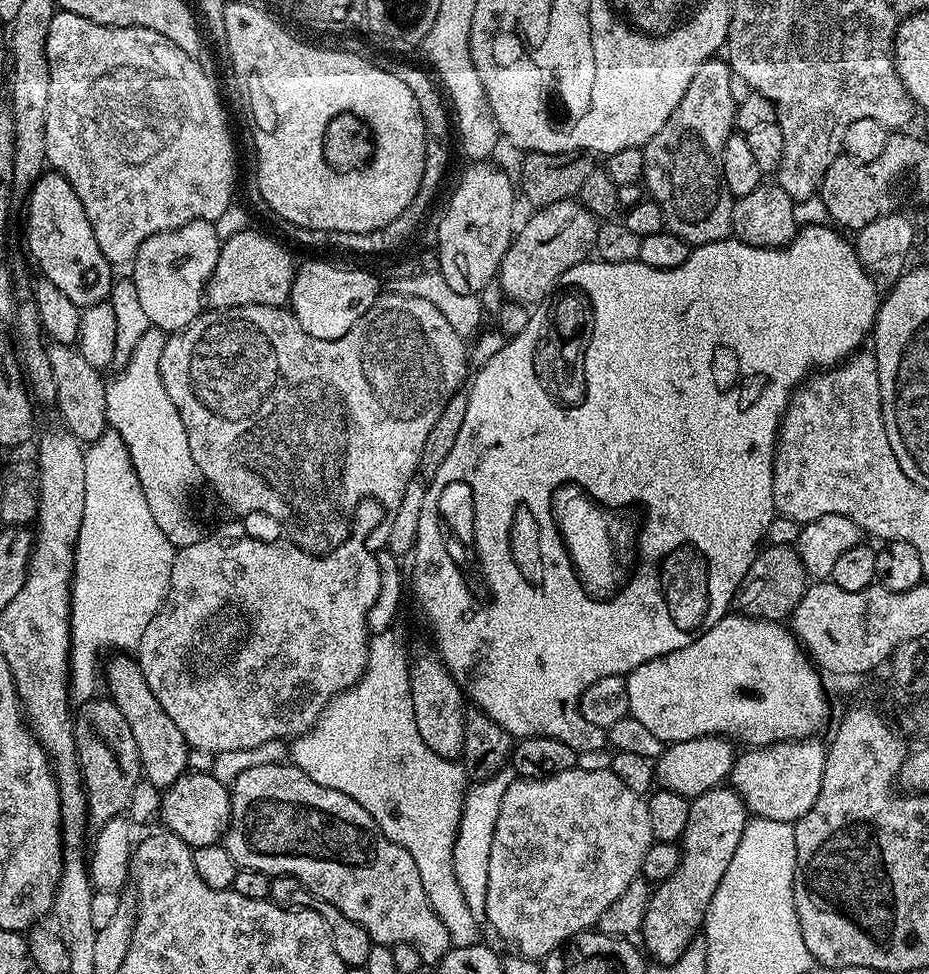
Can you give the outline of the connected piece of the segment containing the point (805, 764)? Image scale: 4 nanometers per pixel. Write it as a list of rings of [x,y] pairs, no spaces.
[[[816,738],[781,740],[767,748],[749,747],[737,755],[732,763],[730,786],[744,799],[753,817],[795,825],[818,802],[828,757],[825,745],[818,741]]]

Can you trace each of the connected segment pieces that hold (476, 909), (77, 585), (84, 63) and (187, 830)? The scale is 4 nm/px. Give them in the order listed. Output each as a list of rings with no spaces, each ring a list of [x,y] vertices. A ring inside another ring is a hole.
[[[509,766],[490,778],[475,781],[464,794],[464,809],[454,842],[454,874],[458,878],[458,886],[462,886],[462,898],[466,898],[466,906],[470,906],[470,914],[479,921],[484,920],[486,881],[490,875],[490,842],[494,842],[498,810],[502,810],[502,798],[517,778],[515,768]]]
[[[106,430],[98,439],[91,441],[84,449],[84,461],[86,462],[86,510],[82,510],[82,526],[78,530],[78,542],[76,543],[76,564],[72,568],[72,654],[70,657],[70,692],[80,702],[91,701],[97,695],[96,679],[100,680],[102,676],[100,655],[103,654],[104,648],[128,650],[124,648],[135,649],[139,645],[142,634],[146,634],[146,626],[150,626],[154,614],[163,604],[165,596],[168,595],[168,579],[177,553],[177,549],[173,548],[166,538],[166,534],[162,534],[162,530],[158,530],[158,522],[154,522],[154,514],[150,514],[146,494],[142,494],[142,482],[138,482],[138,474],[130,462],[130,450],[126,450],[126,442],[122,442],[119,434],[114,430]]]
[[[57,11],[50,22],[50,34],[46,38],[46,58],[50,74],[50,99],[46,101],[46,154],[48,163],[61,176],[67,178],[70,186],[74,186],[74,194],[86,206],[86,218],[90,218],[90,226],[94,230],[94,238],[98,238],[98,246],[102,254],[114,266],[131,265],[132,259],[146,238],[159,232],[169,232],[181,228],[191,220],[215,221],[226,208],[234,203],[232,191],[236,188],[236,148],[232,145],[232,136],[228,133],[228,120],[224,117],[224,108],[220,105],[220,96],[212,85],[210,77],[197,57],[186,54],[186,50],[178,50],[170,38],[145,28],[111,28],[90,22],[78,14]]]
[[[189,771],[161,795],[158,816],[164,819],[167,831],[182,838],[192,849],[218,844],[232,824],[232,793],[229,785],[211,772]]]

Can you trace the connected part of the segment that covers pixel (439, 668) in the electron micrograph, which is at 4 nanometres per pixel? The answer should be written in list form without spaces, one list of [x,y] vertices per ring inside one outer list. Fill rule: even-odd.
[[[435,654],[420,656],[411,661],[410,664],[410,690],[414,698],[414,722],[418,722],[418,734],[422,734],[422,742],[434,750],[442,758],[453,762],[459,761],[464,754],[464,739],[466,738],[466,726],[464,717],[466,715],[466,697],[464,691],[454,682],[454,678],[448,672],[446,665],[440,661],[440,657]]]

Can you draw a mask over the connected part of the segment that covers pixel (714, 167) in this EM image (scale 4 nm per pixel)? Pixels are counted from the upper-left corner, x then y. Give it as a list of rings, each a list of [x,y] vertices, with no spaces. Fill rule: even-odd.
[[[713,58],[705,60],[700,65],[700,69],[694,74],[694,78],[690,82],[690,86],[686,86],[686,94],[682,94],[682,102],[678,102],[678,106],[674,106],[674,110],[670,114],[670,118],[666,118],[666,126],[662,126],[662,130],[658,130],[658,134],[654,134],[654,138],[649,144],[645,144],[642,151],[644,154],[644,178],[643,185],[647,195],[656,201],[657,206],[664,211],[664,226],[667,231],[675,234],[678,238],[682,238],[689,246],[697,244],[709,244],[710,242],[718,242],[726,240],[732,236],[732,201],[733,197],[730,190],[724,184],[724,172],[720,168],[722,166],[722,154],[724,147],[728,141],[728,137],[733,135],[734,125],[736,122],[736,102],[733,95],[730,94],[730,78],[732,70],[728,67],[728,61],[724,58]]]

